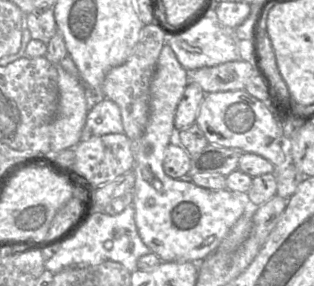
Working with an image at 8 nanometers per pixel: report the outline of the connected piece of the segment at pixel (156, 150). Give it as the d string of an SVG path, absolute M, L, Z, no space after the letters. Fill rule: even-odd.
M165 44L150 84L149 120L143 136L133 142L135 223L142 241L162 262L200 263L217 249L245 212L234 191L198 187L189 178L171 178L163 169L165 150L175 129L175 112L189 82L188 71Z

